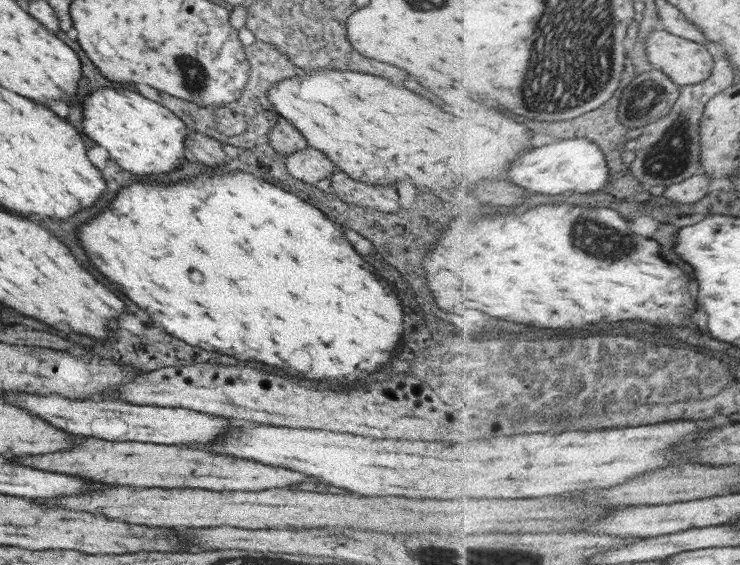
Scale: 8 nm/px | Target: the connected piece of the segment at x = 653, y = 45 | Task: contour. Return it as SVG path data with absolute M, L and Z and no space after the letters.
M657 28L649 34L649 59L675 83L682 86L700 84L708 80L717 65L714 54L706 48L705 44L682 38L667 29L658 30Z

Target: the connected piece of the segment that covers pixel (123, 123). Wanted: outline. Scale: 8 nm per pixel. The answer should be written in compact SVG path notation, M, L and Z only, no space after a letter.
M100 88L84 98L84 132L110 152L118 166L140 176L158 176L176 170L186 152L189 129L184 121L160 102L128 90Z

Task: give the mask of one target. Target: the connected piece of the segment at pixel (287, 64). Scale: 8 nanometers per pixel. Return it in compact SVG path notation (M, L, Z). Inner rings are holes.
M257 40L251 45L246 45L245 53L248 62L251 64L251 76L246 82L240 102L246 105L246 116L249 120L249 125L256 128L254 132L258 132L258 136L264 136L264 134L269 133L269 130L277 123L280 117L268 98L269 88L277 82L286 80L296 74L304 74L305 70L297 67L288 58L288 54L284 54L278 47L264 41Z

